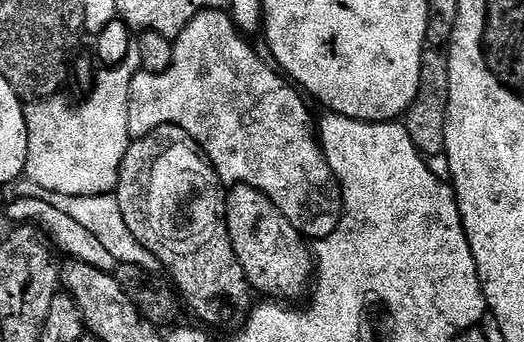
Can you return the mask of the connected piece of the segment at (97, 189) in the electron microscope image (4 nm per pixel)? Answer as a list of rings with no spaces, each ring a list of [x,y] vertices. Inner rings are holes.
[[[138,37],[129,42],[125,60],[117,66],[104,67],[96,73],[93,80],[93,92],[79,107],[71,106],[63,94],[47,98],[45,101],[29,102],[24,105],[26,134],[29,136],[29,156],[26,160],[24,175],[28,181],[57,192],[58,195],[91,196],[111,194],[119,184],[119,174],[125,152],[132,144],[128,126],[129,92],[132,82],[143,70],[141,64],[141,46]]]

